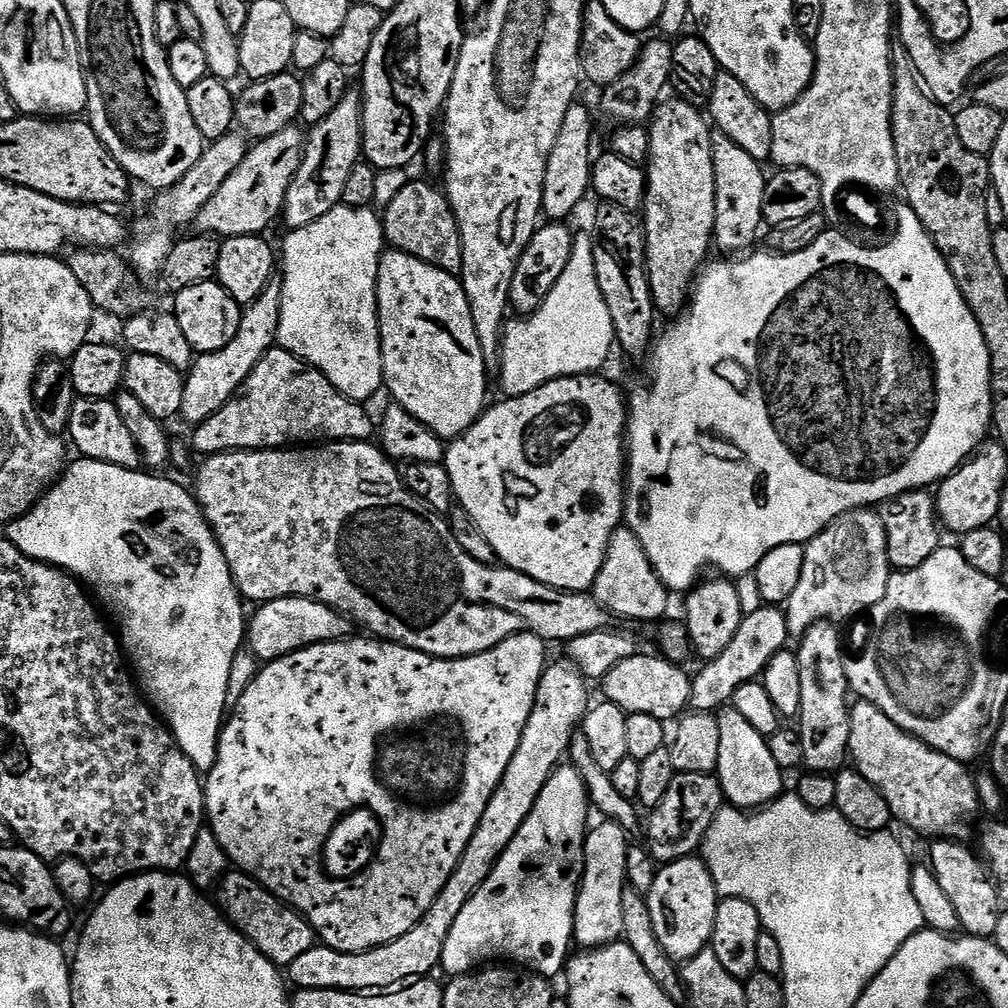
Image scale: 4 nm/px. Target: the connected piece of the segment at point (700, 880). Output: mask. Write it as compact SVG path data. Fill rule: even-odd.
M693 854L663 865L654 878L654 886L646 893L654 935L662 942L662 950L670 959L683 962L694 958L712 943L714 914L718 893L714 878L699 855Z

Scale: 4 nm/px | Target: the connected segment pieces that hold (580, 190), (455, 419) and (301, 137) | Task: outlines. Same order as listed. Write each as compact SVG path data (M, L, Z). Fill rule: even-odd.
M577 102L570 106L570 110L566 110L566 119L562 121L562 130L558 130L558 142L554 142L554 150L550 150L550 162L546 162L546 178L544 179L544 189L542 190L542 212L549 221L564 222L569 218L568 215L579 206L584 200L584 195L589 195L590 185L592 183L592 165L594 163L594 151L592 152L592 112L583 102Z
M395 250L385 251L380 257L378 266L376 312L380 315L380 345L382 346L386 392L392 395L391 399L395 403L401 404L407 412L414 414L414 418L418 418L418 422L422 422L422 426L430 429L435 436L439 436L445 442L457 440L466 430L470 430L470 426L474 426L474 422L486 411L484 399L488 396L488 379L490 379L490 373L484 366L482 346L478 342L478 330L474 330L474 318L470 314L470 302L464 293L463 283L446 270L438 270L410 254Z
M293 126L274 134L270 138L253 143L248 149L246 158L242 158L242 166L222 182L218 189L218 194L202 206L202 210L197 214L194 221L194 228L197 233L211 234L217 238L227 238L230 236L259 236L267 233L267 228L275 220L281 219L286 194L290 190L290 182L294 182L294 174L298 174L298 166L304 157L304 145L306 143L305 133L299 132L299 127Z

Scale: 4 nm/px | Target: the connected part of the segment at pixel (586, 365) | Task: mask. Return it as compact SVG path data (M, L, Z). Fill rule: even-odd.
M582 234L576 236L576 244L572 248L572 253L570 254L570 266L566 266L566 270L562 274L562 278L558 278L558 286L554 286L554 290L550 290L550 294L546 298L546 302L542 302L542 306L533 314L533 316L525 316L523 318L512 318L507 321L504 325L504 334L500 342L500 371L498 373L498 379L500 379L500 384L504 387L504 396L511 398L513 396L521 396L522 394L530 394L530 390L538 390L538 386L542 386L546 382L550 382L551 380L557 380L558 378L566 378L567 376L587 376L589 374L596 374L601 371L600 368L603 366L604 363L608 360L608 355L611 354L612 348L614 352L614 345L616 344L616 335L614 334L614 322L610 318L610 310L606 310L606 298L602 298L602 290L598 290L598 274L594 274L594 250L592 249L592 237L591 235Z

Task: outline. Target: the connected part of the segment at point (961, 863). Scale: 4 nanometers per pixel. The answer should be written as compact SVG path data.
M938 838L931 844L933 845L930 848L931 865L929 867L933 873L933 879L940 883L940 887L956 909L961 929L967 935L977 936L980 939L993 937L1002 909L1000 909L1000 898L996 890L997 885L985 870L983 861L974 852L972 854L961 841Z

